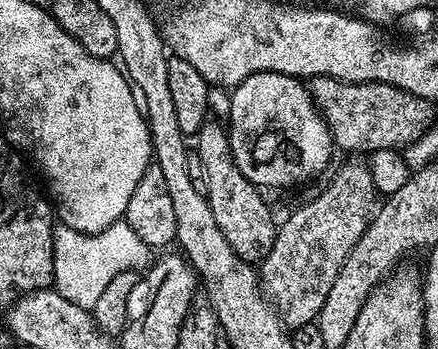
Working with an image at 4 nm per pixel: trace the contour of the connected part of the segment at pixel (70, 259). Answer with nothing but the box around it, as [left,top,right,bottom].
[52,219,151,311]

